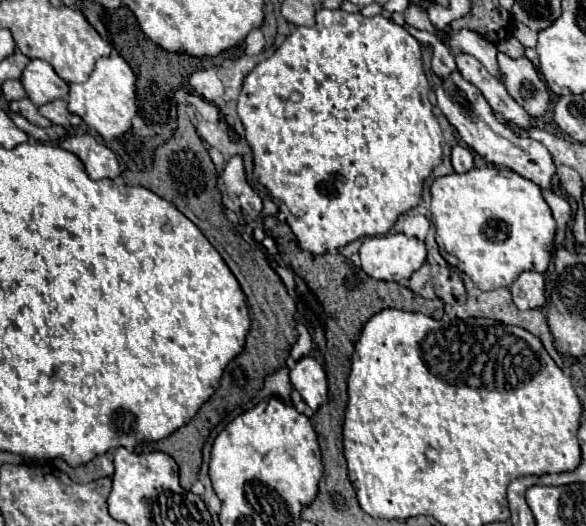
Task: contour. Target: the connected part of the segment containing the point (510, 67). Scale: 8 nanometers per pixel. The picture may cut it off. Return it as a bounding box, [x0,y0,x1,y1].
[498,53,550,117]

